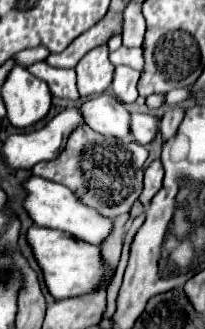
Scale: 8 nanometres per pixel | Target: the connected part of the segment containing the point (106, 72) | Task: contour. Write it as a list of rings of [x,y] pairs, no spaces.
[[[98,46],[90,50],[76,66],[78,92],[82,98],[102,94],[114,76],[114,66],[108,60],[108,46]]]

